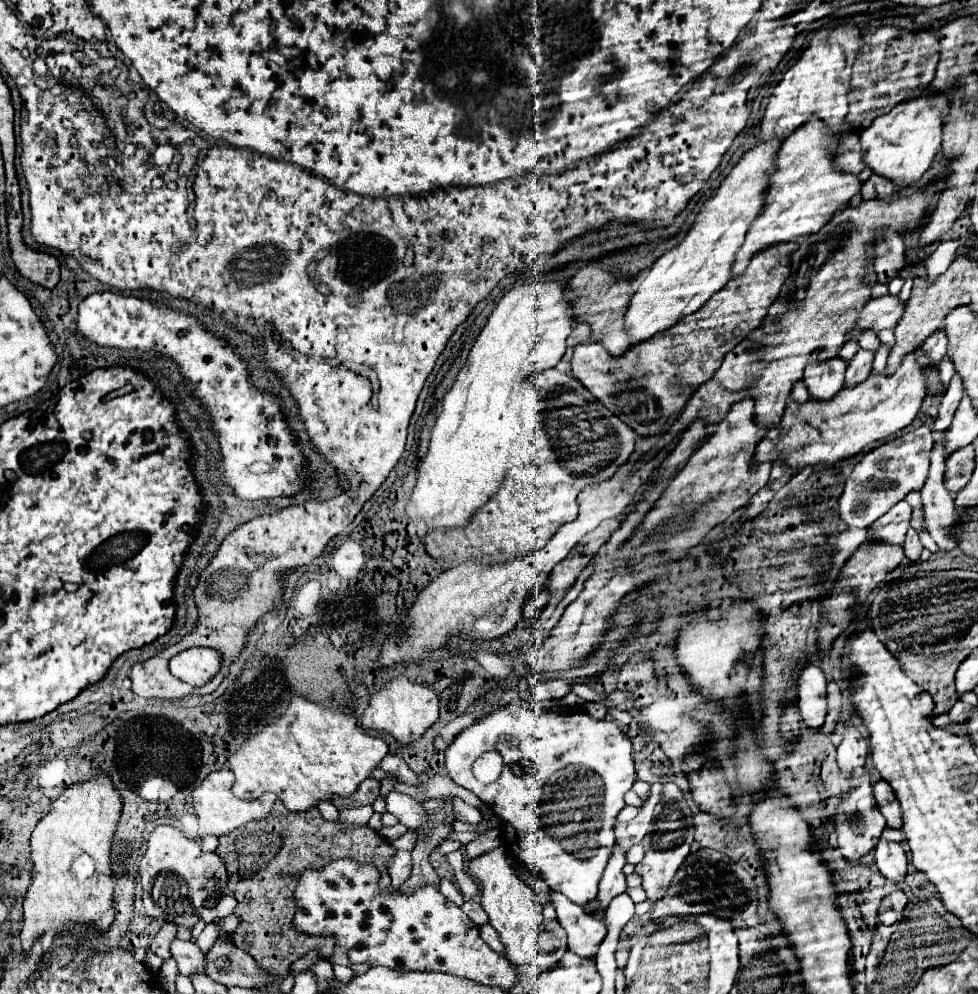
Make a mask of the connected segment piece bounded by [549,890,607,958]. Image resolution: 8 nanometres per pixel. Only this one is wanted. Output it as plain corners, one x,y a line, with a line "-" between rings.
549,890
549,902
557,910
557,920
567,932
569,950
577,956
589,958
597,954
597,946
603,942
607,928
599,918
589,916
579,904
567,900
561,892

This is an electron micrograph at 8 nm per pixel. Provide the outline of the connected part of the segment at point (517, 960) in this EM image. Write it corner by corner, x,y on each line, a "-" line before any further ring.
499,846
495,850
489,850
473,860
467,862
467,874
479,884
481,888
481,906
489,916
489,924
499,932
501,942
507,948
507,958
513,964
527,964
527,956
521,952
521,940
523,936
537,928
543,922
541,904
537,902
535,892
529,888
527,882
519,880
517,872
513,870
513,856
507,852
507,848

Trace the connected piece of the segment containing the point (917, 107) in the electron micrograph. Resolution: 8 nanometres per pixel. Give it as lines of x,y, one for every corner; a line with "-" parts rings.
923,90
915,100
907,100
907,104
897,104
891,112
875,118
871,128
865,128
861,138
861,148
865,154
865,164
881,176
897,182
899,186
909,186
917,182
923,172
931,166
935,154
941,148
943,136
943,122
951,110
951,96
949,92
929,92

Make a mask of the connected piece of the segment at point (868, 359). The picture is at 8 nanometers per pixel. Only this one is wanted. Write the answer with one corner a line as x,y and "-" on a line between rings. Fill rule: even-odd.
859,348
857,354
853,356
853,360
847,366
845,386
853,386
857,382
863,382
871,372
871,364
873,364
873,352

